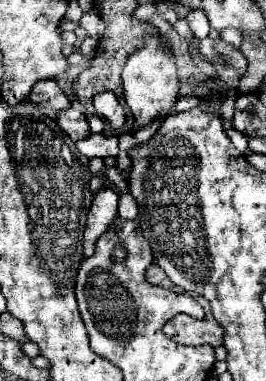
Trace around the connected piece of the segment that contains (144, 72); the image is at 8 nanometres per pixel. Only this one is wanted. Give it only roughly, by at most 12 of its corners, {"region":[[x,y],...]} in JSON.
{"region":[[164,37],[124,65],[124,99],[142,129],[172,113],[178,77]]}

